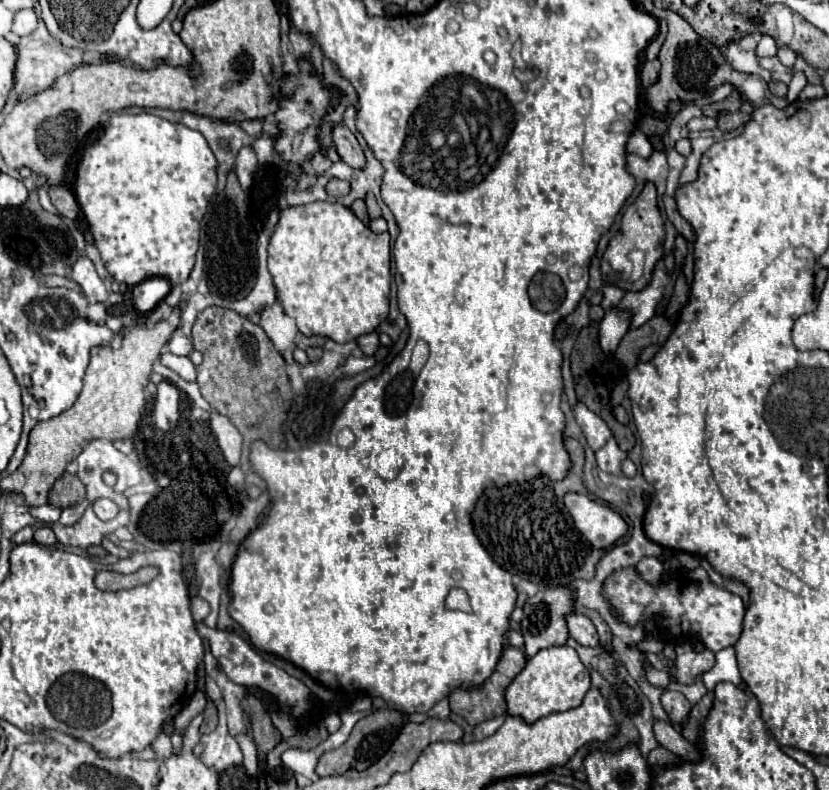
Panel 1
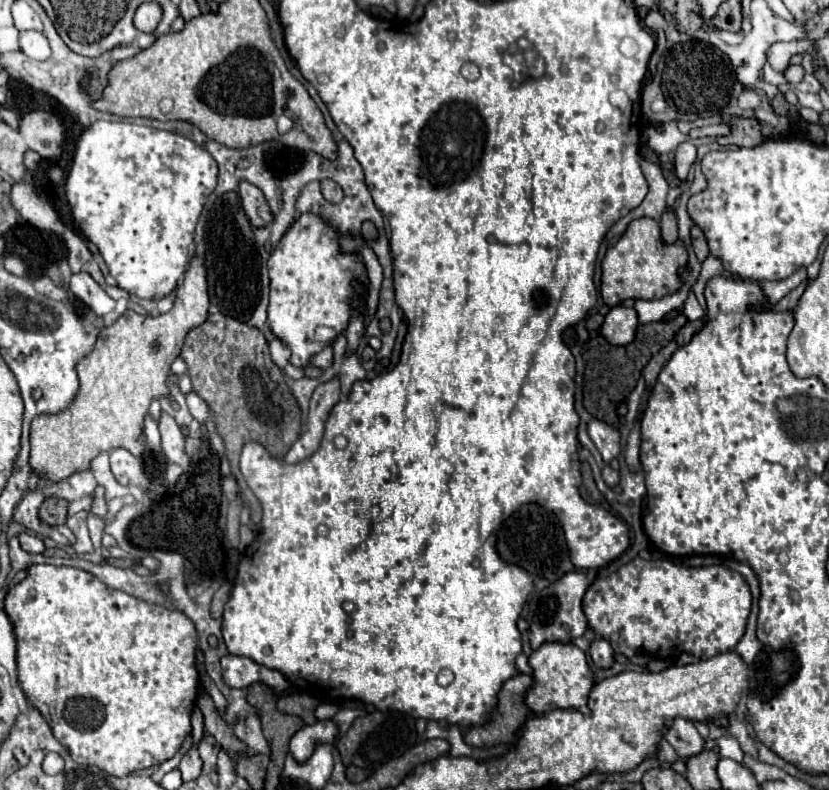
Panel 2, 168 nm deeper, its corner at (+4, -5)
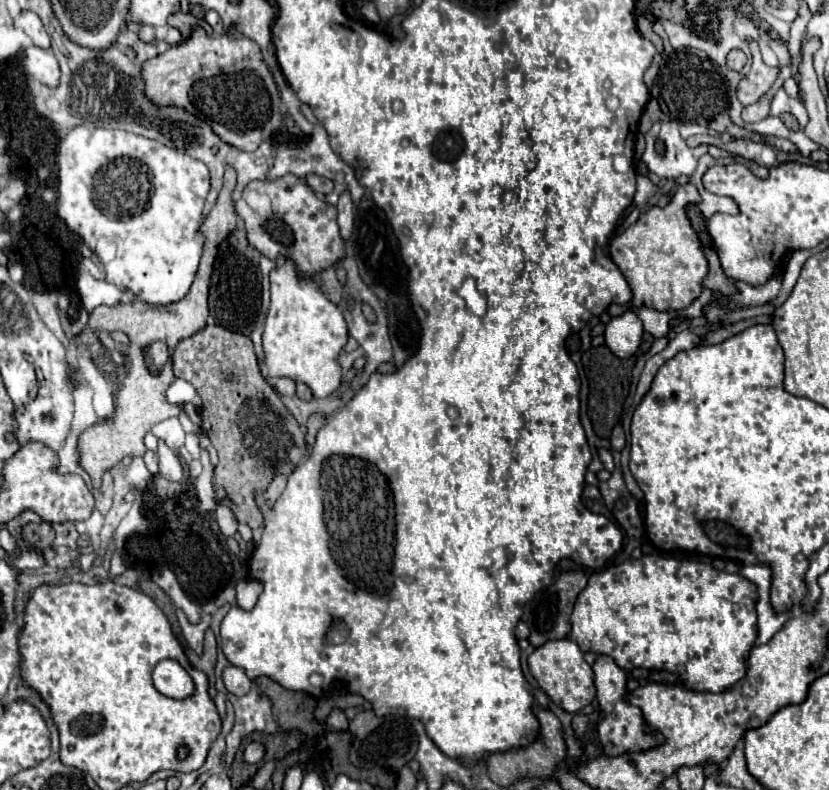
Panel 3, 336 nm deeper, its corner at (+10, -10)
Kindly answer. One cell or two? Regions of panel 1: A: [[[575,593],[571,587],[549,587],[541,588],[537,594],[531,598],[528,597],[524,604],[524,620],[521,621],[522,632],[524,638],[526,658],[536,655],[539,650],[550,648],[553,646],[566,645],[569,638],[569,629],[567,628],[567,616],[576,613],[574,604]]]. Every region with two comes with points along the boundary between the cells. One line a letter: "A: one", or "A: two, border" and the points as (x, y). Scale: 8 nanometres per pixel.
A: one

